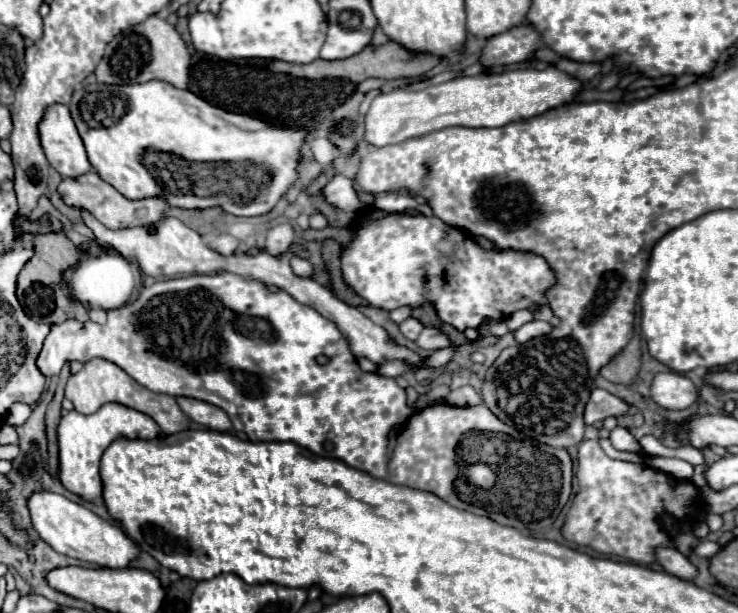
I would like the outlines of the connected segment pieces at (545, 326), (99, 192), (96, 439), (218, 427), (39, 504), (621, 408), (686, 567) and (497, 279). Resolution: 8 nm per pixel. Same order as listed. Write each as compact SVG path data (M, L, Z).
M537 319L527 323L527 325L523 325L521 329L513 331L517 343L527 343L527 341L531 341L535 337L543 337L547 333L551 333L551 325L547 321L537 321Z
M85 173L77 179L63 179L59 185L59 193L63 195L65 203L77 207L77 209L87 209L99 223L103 223L109 229L123 229L123 227L137 227L137 225L153 225L161 221L165 213L165 203L163 199L141 199L141 201L131 201L123 197L117 189L111 189L97 173Z
M107 403L93 415L81 415L77 411L69 411L59 423L59 475L61 485L73 495L81 497L85 503L103 501L103 483L99 477L99 461L111 441L127 437L127 439L155 439L159 437L159 425L145 413L129 409L119 403Z
M179 397L177 403L189 415L189 419L193 419L195 423L201 423L213 431L219 431L219 433L231 433L233 431L231 419L227 417L227 413L223 413L223 409L219 409L211 403L205 403L205 401L189 399L189 397Z
M37 491L31 493L31 497L27 499L27 509L31 513L31 525L37 531L37 535L57 553L81 561L99 563L111 569L123 569L129 565L129 561L133 561L139 555L137 545L131 539L127 539L119 527L109 525L83 503L71 501L51 491Z
M593 389L591 397L585 405L585 425L593 425L603 421L607 415L625 415L627 403L605 389Z
M657 547L655 549L655 555L657 555L657 563L671 575L679 577L679 579L693 579L697 569L689 563L689 559L679 553L675 547Z
M371 209L359 217L351 245L341 253L341 273L345 283L373 307L393 311L399 307L417 309L423 303L431 303L437 317L461 333L465 329L479 329L487 321L503 321L519 309L547 305L545 293L555 285L555 271L541 255L515 249L487 251L469 233L447 225L439 217L427 217L423 213L387 213L381 209Z

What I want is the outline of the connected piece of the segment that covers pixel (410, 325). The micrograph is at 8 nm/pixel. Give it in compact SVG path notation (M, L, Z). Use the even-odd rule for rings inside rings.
M413 317L405 319L405 321L399 325L399 331L401 331L407 339L411 339L411 341L415 341L415 339L419 337L421 329L423 329L423 325L421 325L417 319L413 319Z

